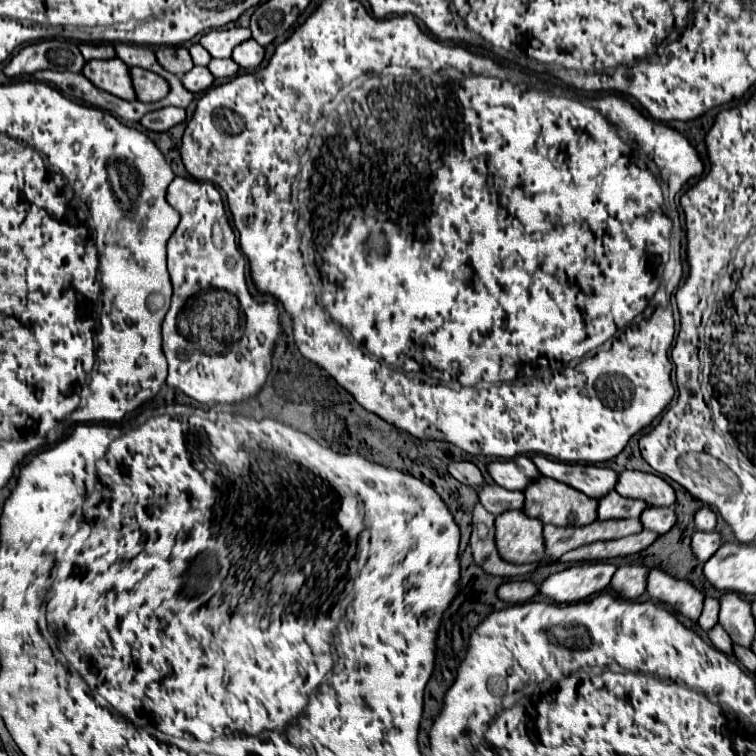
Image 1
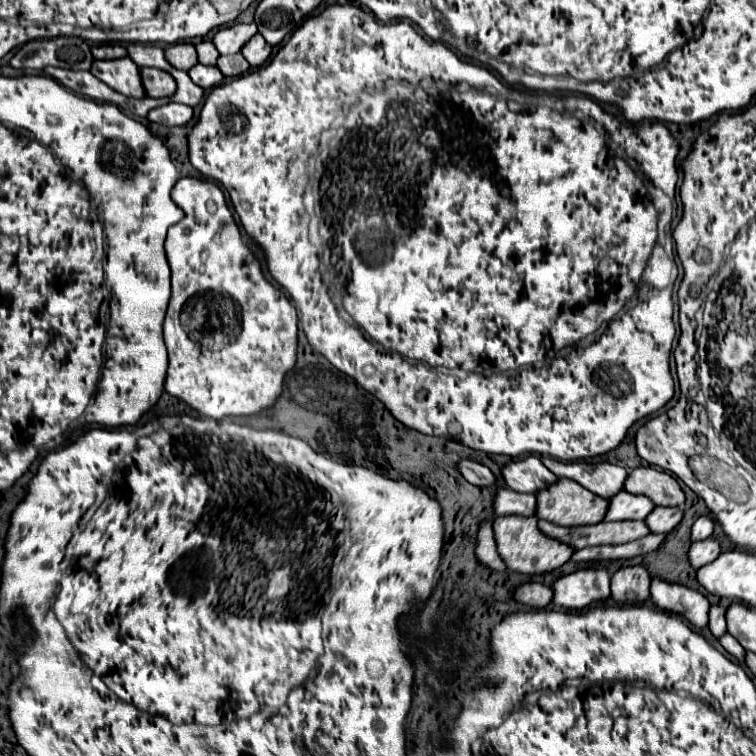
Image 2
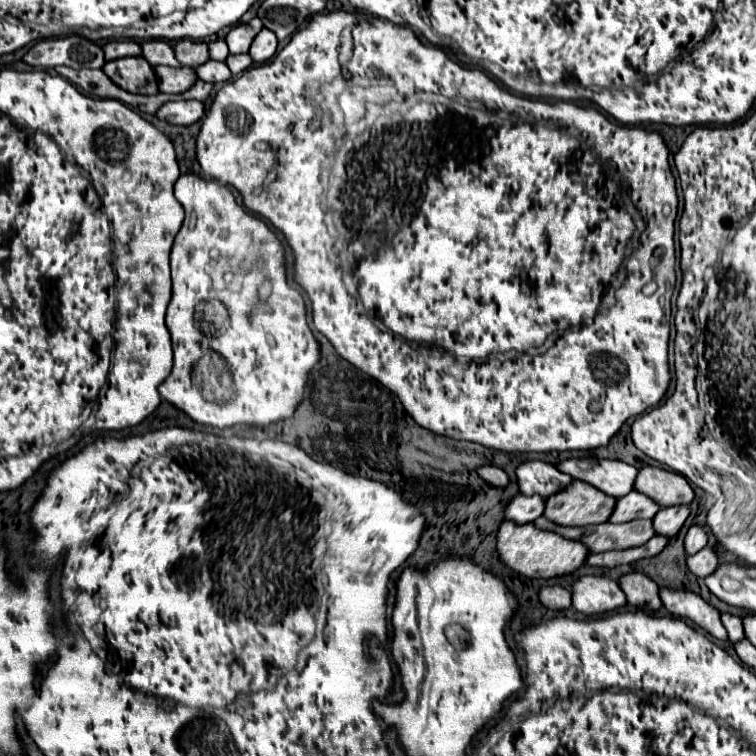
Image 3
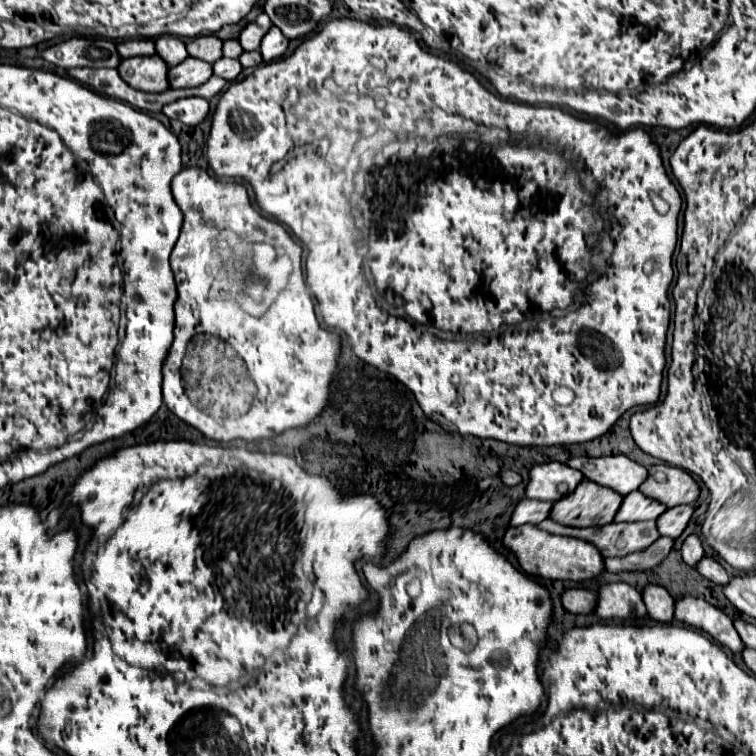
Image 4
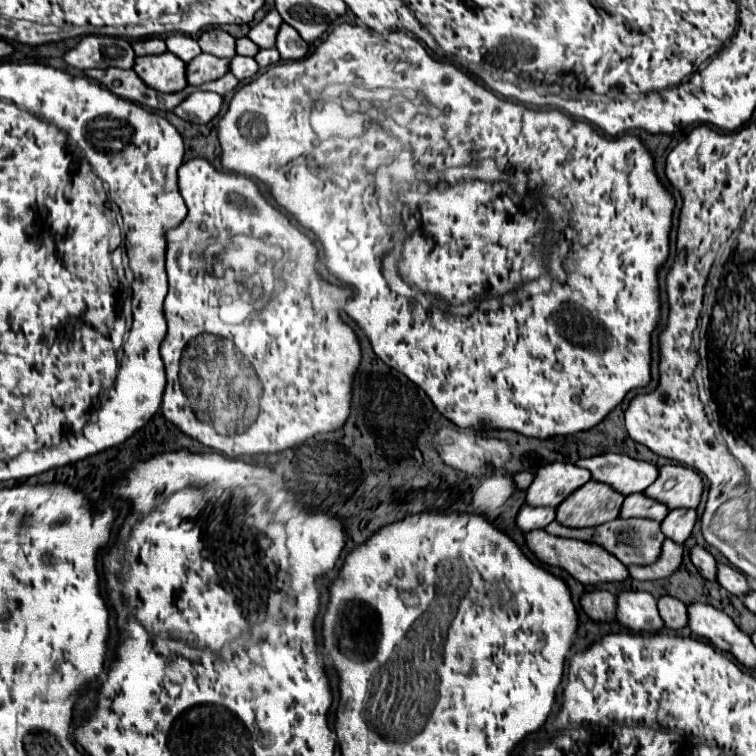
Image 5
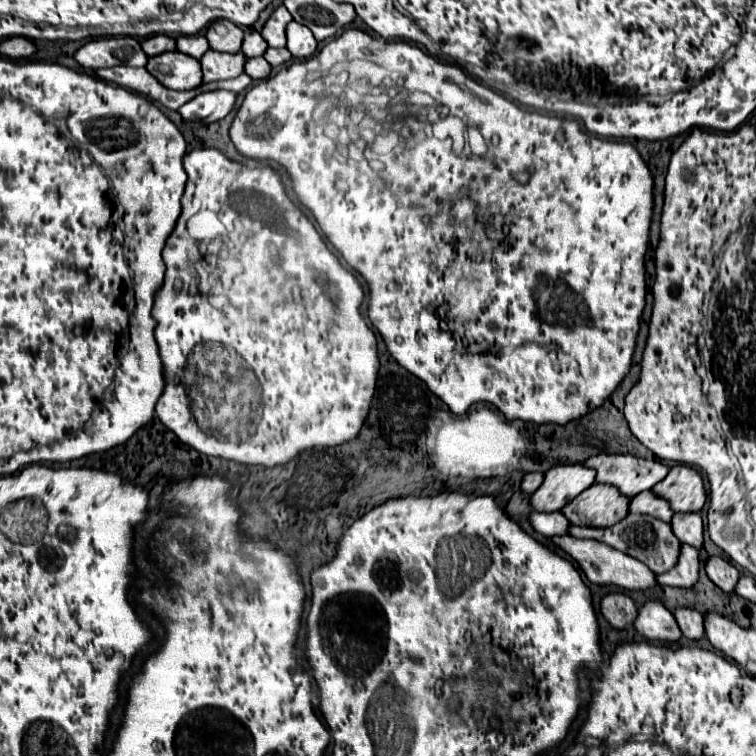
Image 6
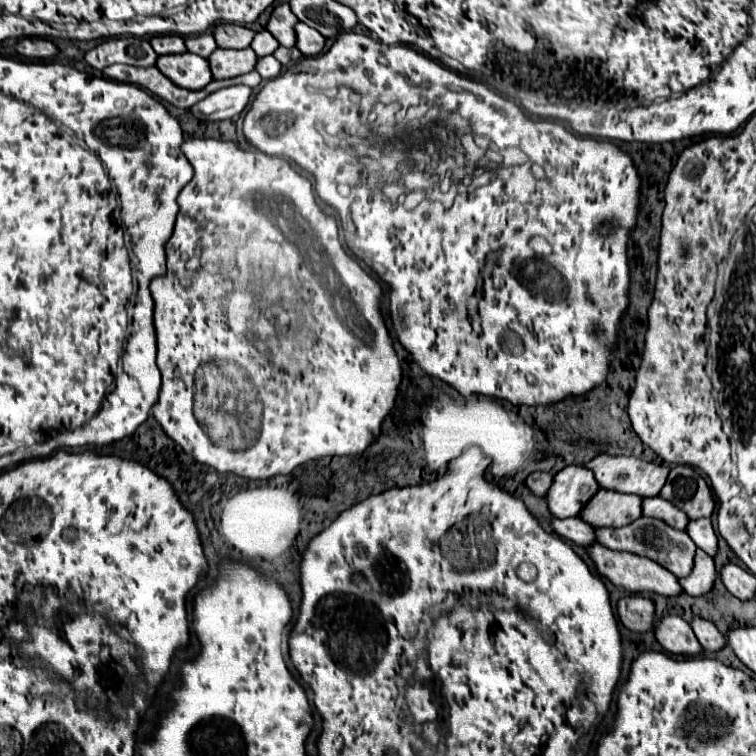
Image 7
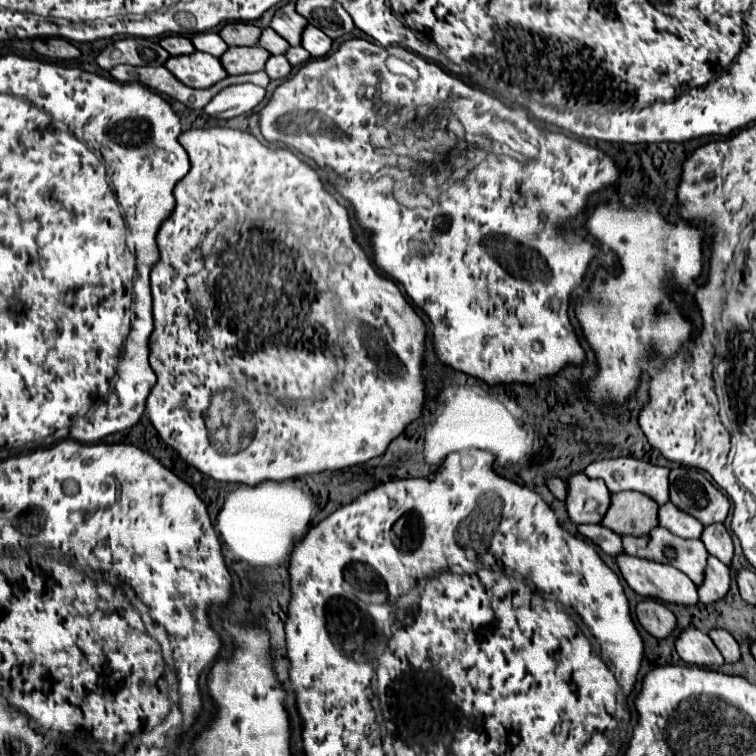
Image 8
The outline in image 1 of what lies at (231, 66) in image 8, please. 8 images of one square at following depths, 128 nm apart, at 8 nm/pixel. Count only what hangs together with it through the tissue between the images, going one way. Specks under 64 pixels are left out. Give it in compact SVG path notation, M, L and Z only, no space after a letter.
M130 68L132 86L136 92L136 100L140 102L158 102L166 96L166 80L162 80L154 72L146 72L142 68Z

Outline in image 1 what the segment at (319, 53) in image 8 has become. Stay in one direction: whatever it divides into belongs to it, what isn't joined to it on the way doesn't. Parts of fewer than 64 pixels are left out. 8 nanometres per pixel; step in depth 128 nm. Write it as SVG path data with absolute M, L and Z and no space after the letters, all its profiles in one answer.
M246 40L240 46L234 48L232 52L232 60L242 68L242 70L252 70L258 68L262 64L264 58L264 48L256 42L256 40Z

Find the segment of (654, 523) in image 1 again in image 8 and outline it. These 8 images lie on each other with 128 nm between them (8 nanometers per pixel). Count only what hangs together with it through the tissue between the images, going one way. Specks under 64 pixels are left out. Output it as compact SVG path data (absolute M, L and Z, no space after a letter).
M710 524L702 530L702 542L706 546L706 550L716 556L718 560L722 560L724 564L732 562L734 556L734 546L732 546L732 536L726 530L724 524Z

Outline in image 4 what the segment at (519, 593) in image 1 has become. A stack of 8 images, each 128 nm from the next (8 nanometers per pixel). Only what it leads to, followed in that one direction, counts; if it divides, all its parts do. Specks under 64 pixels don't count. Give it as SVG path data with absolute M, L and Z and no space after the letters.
M570 588L560 594L560 602L568 612L574 614L590 614L594 612L594 592L582 590L582 588Z

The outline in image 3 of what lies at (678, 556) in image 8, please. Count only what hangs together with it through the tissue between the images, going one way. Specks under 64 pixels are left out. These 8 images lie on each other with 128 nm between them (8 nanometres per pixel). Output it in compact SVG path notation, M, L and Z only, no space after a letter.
M544 516L534 522L542 530L556 532L568 540L582 542L590 552L608 552L608 550L626 550L638 544L646 544L656 532L652 528L652 520L632 520L624 524L602 522L594 526L580 526L580 528L566 528L558 526Z

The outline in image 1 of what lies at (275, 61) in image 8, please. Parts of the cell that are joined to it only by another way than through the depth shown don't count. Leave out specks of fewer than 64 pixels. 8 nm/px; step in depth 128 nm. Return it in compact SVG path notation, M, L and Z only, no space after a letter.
M194 66L190 72L182 76L182 86L192 94L206 92L212 86L212 82L214 82L214 76L204 66Z

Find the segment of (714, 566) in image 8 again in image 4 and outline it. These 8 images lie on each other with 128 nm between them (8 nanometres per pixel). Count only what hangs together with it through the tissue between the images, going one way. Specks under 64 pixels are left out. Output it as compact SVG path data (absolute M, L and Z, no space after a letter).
M658 538L652 546L632 552L622 558L604 558L604 568L608 572L624 572L624 570L650 570L664 560L672 548L674 540L672 538Z

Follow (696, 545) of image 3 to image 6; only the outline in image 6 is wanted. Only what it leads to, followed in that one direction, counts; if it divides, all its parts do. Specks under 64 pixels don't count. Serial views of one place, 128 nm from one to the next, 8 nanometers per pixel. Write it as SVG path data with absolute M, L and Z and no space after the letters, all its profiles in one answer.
M710 556L704 564L704 570L708 574L708 578L724 592L734 592L734 580L740 576L740 572L726 562L724 558L718 556Z

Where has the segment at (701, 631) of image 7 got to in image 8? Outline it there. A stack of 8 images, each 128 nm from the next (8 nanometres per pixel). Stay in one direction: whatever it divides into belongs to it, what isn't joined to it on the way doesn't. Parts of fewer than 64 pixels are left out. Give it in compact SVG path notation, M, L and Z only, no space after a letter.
M712 628L712 630L708 632L708 636L710 636L712 642L716 644L716 648L722 652L722 656L724 656L726 662L736 662L736 660L740 660L738 644L736 644L736 640L732 638L730 632L720 630L720 628Z

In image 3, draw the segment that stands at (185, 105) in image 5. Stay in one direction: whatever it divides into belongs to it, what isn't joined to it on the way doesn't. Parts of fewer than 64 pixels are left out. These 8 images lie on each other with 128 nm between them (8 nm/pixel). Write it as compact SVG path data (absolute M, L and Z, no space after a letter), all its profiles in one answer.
M178 100L178 102L166 102L158 112L158 120L166 120L170 124L178 126L190 126L198 122L204 116L204 106L198 100Z

